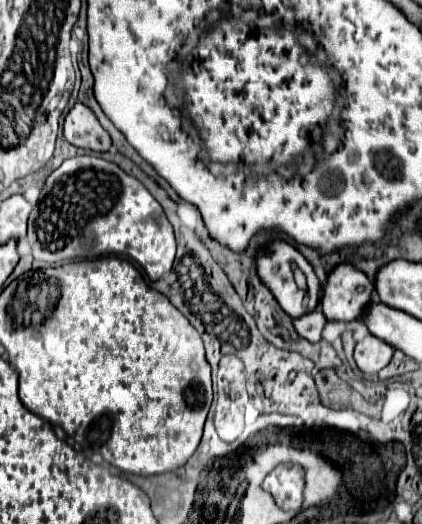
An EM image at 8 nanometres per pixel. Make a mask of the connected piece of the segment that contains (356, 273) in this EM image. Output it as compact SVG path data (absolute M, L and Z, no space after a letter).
M338 263L322 285L322 313L332 321L358 321L370 303L372 281L356 267Z

